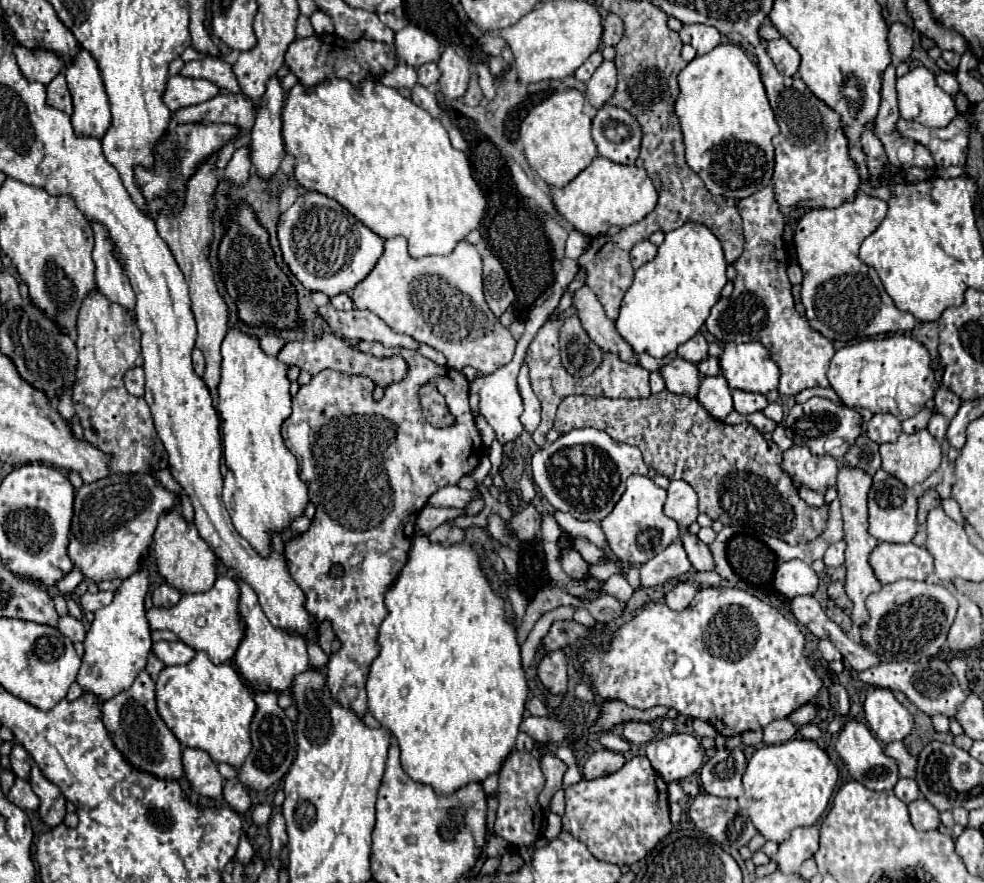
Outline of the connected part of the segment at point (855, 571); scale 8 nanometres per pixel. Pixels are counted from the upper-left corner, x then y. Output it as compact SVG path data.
M842 465L840 471L838 471L838 499L842 503L842 517L844 517L844 541L848 543L846 547L846 581L844 581L844 587L846 587L846 593L850 597L850 601L854 603L854 609L852 609L852 621L854 625L862 627L868 623L868 609L866 609L866 597L870 593L876 593L880 591L882 583L878 581L878 577L874 575L874 569L868 561L872 549L878 545L878 539L874 539L870 533L868 533L868 507L866 507L866 497L868 497L868 491L870 491L870 485L872 485L872 477L862 471L860 467L850 467L850 465Z

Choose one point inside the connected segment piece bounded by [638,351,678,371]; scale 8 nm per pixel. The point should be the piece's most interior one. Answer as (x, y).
(646, 361)

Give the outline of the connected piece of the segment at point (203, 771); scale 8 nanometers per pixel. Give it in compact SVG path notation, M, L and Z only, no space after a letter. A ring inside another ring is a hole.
M184 749L182 751L182 765L184 777L188 779L190 787L210 799L222 799L222 777L216 769L216 763L210 755L202 749Z

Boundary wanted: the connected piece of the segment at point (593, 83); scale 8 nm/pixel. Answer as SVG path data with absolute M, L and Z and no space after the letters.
M604 59L586 83L586 97L596 109L600 109L608 97L612 97L612 89L616 89L616 67L614 61Z

